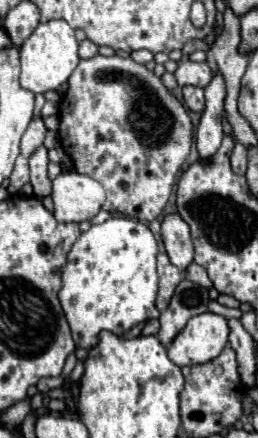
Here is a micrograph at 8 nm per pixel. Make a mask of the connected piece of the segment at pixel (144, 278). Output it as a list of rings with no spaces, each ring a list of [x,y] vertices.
[[[110,217],[108,221],[92,225],[86,233],[80,235],[76,245],[68,253],[68,263],[62,273],[62,289],[58,293],[68,325],[72,329],[74,343],[78,347],[84,349],[94,347],[98,343],[100,331],[112,331],[116,335],[122,335],[136,323],[144,319],[156,319],[160,315],[154,305],[158,291],[156,255],[158,255],[156,237],[142,221],[132,217]]]

